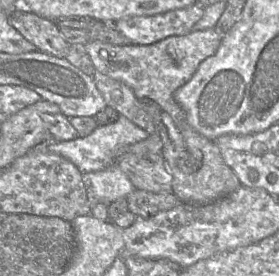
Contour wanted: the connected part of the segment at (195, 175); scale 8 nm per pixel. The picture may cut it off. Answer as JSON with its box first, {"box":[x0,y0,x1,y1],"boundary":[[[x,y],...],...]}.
{"box":[86,28,240,205],"boundary":[[[217,28],[192,31],[186,35],[169,36],[149,45],[113,45],[89,41],[86,51],[94,67],[129,86],[153,118],[160,136],[161,155],[173,179],[172,192],[181,203],[206,205],[233,193],[240,181],[224,162],[215,143],[195,131],[174,98],[175,91],[187,83],[199,65],[218,50],[223,34]]]}

